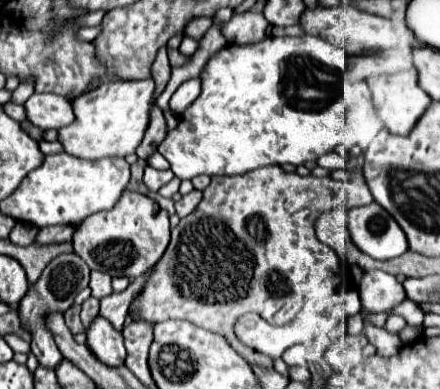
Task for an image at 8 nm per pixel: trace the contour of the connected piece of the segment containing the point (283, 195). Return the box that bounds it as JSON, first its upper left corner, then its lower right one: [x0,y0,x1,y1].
[129,166,357,370]

